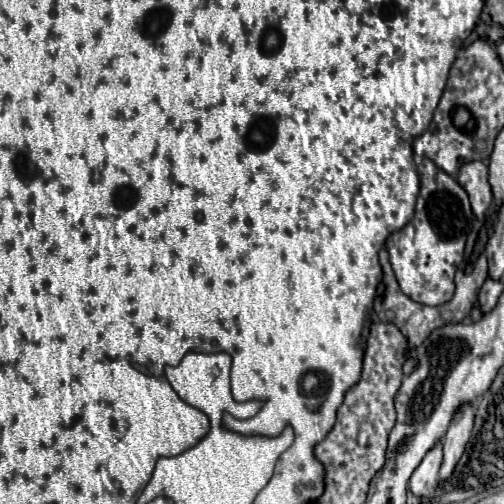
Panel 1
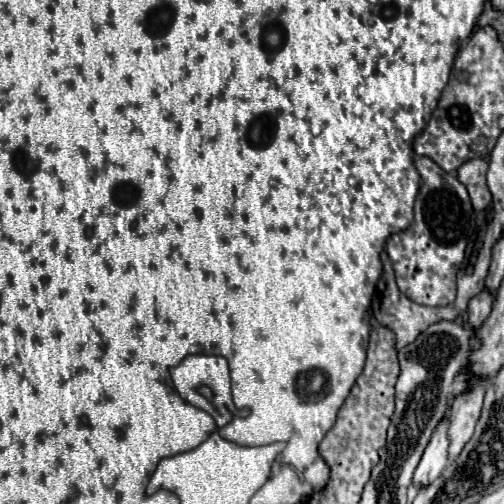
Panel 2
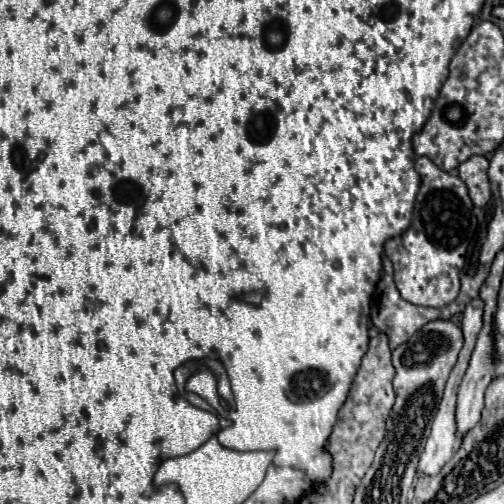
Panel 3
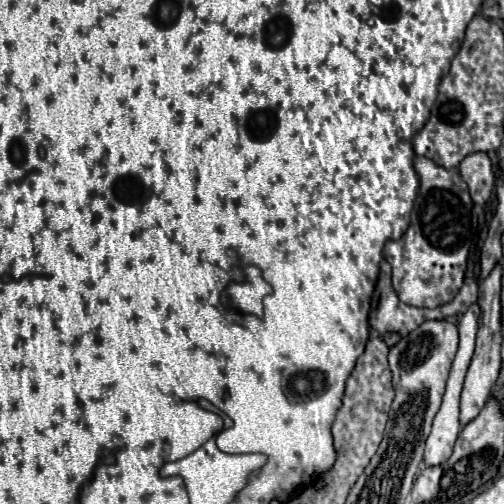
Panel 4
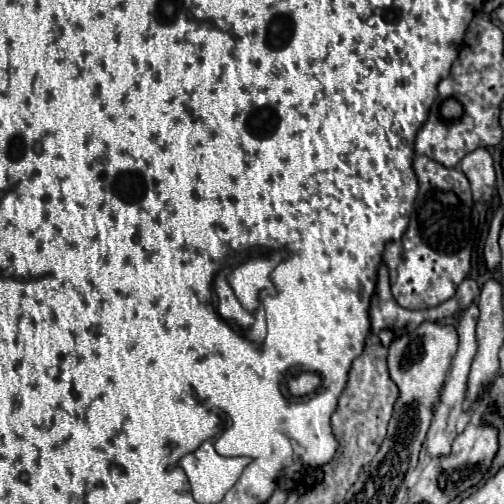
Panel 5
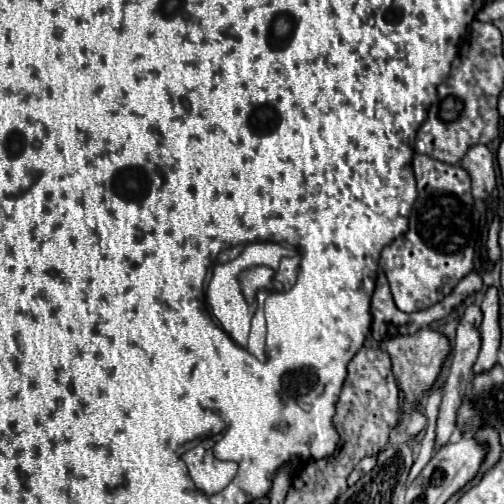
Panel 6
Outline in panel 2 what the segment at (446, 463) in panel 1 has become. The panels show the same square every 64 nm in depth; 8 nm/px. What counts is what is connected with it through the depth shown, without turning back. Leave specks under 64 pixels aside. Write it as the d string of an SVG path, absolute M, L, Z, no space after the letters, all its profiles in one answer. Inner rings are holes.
M474 380L472 388L466 394L460 394L450 408L450 414L448 414L448 440L450 440L448 460L450 462L458 458L464 444L472 438L476 420L480 416L484 390L486 390L486 382Z

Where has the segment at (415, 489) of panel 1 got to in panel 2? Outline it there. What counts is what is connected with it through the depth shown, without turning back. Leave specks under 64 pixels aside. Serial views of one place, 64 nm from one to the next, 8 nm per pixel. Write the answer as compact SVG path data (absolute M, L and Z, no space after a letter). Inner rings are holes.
M442 420L436 426L436 430L430 438L430 444L424 450L424 456L414 472L414 478L412 478L414 488L430 486L446 468L446 464L448 464L448 436L446 436L446 432L448 432L448 420Z

